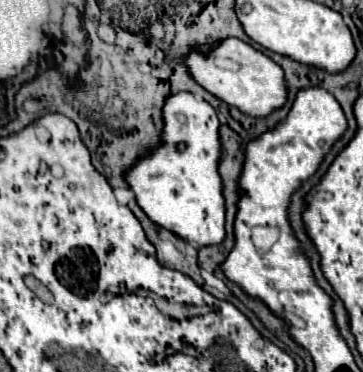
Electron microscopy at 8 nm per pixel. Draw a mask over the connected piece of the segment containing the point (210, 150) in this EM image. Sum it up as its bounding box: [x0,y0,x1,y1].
[128,92,226,248]

